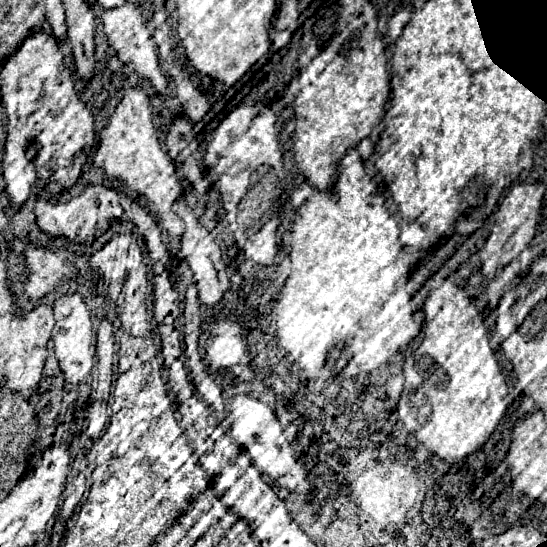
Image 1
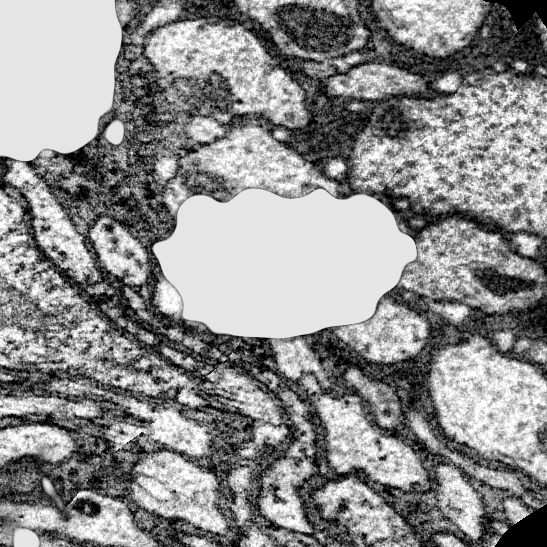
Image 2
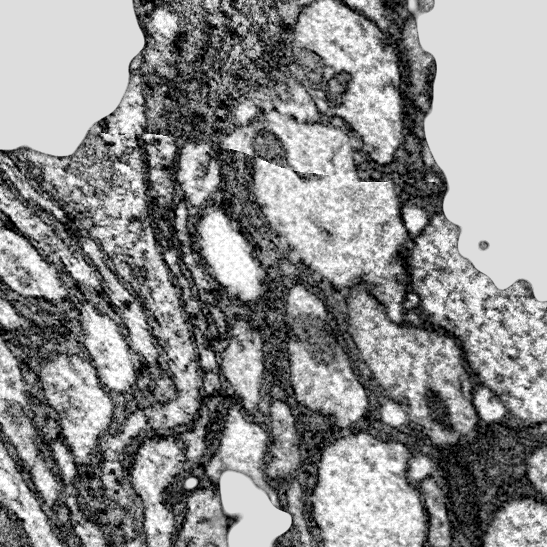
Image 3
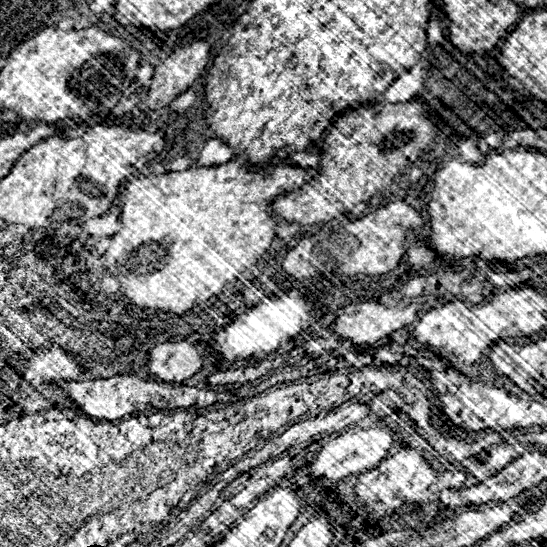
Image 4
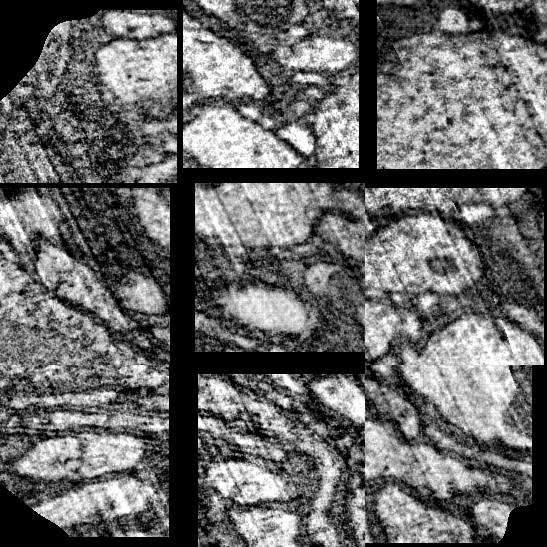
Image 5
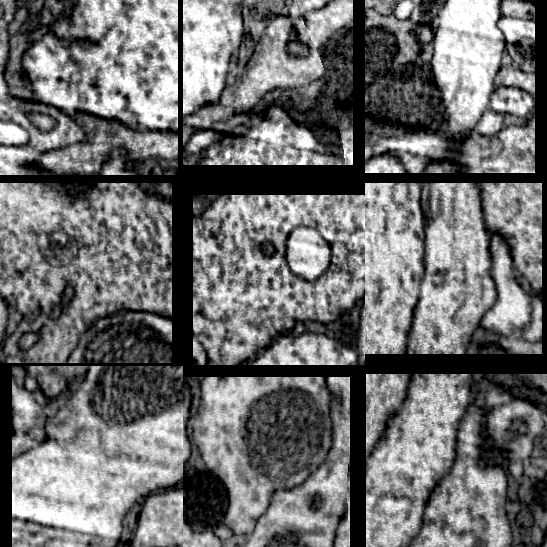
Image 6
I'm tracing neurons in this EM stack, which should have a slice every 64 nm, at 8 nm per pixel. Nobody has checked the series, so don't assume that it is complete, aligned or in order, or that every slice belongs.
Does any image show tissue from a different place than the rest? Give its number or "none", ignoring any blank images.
6

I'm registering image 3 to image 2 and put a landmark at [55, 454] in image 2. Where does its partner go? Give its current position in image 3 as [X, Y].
[22, 280]

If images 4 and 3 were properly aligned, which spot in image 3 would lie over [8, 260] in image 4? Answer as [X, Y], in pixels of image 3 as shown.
[257, 6]

